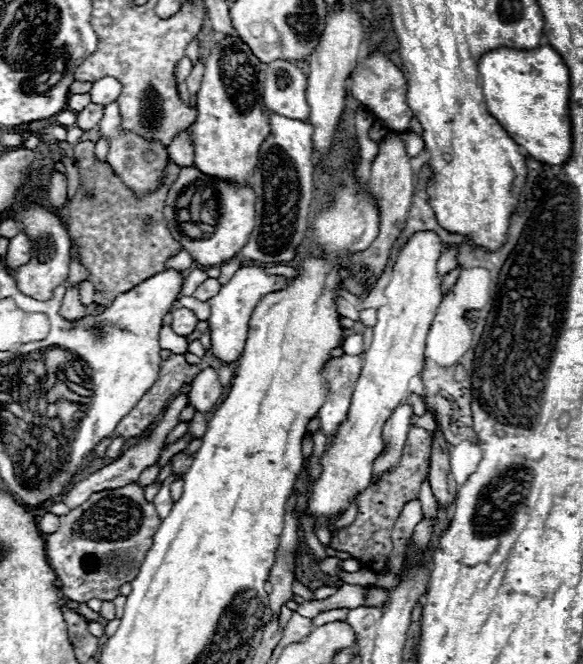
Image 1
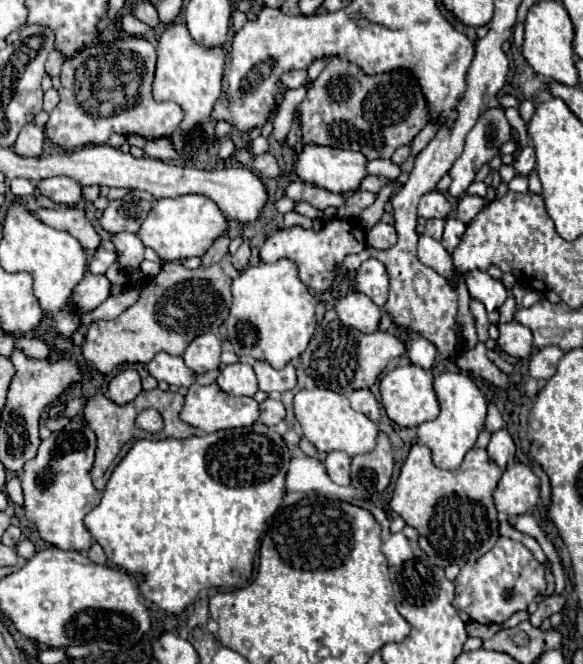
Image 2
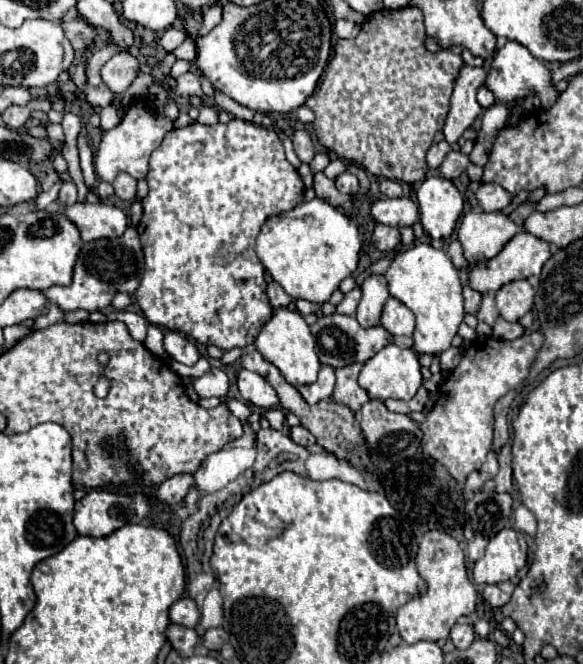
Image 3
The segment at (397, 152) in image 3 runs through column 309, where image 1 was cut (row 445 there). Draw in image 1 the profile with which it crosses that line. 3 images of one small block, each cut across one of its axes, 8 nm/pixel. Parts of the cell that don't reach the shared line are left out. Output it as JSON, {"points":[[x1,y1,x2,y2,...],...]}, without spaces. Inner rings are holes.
{"points":[[172,354,170,358,162,360,162,364,160,364,160,372,158,372,158,380,154,382,154,386,142,396,142,400,130,410,130,414,128,414,126,418,122,418,122,422,116,426,114,434,112,434,110,438,104,438,104,440,98,444,98,448,96,448,96,456,104,456,104,450,106,450,106,446,110,444,110,440,112,440,114,436,124,436,124,438,128,440,128,438,140,436,144,430,148,430,148,428,152,426,152,422,156,422,158,416,164,412,168,400,170,400,174,394,178,394,178,392,182,390,182,386,184,386,186,382,190,382,198,372,200,372,200,368,194,366,194,364,188,364,186,358,184,358,182,354]]}

